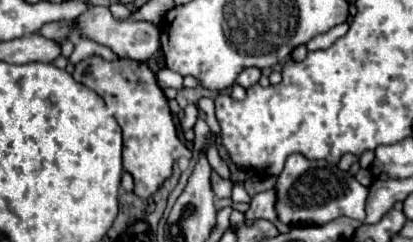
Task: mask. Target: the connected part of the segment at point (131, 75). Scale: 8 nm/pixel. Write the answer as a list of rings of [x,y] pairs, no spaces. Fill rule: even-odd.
[[[93,55],[75,65],[73,79],[95,91],[111,109],[115,121],[123,129],[123,169],[133,175],[133,193],[141,199],[149,199],[171,177],[173,163],[181,157],[191,157],[191,151],[177,137],[169,101],[163,95],[155,73],[147,63],[125,59],[105,61],[103,57]],[[87,67],[93,71],[89,77],[83,75]]]

